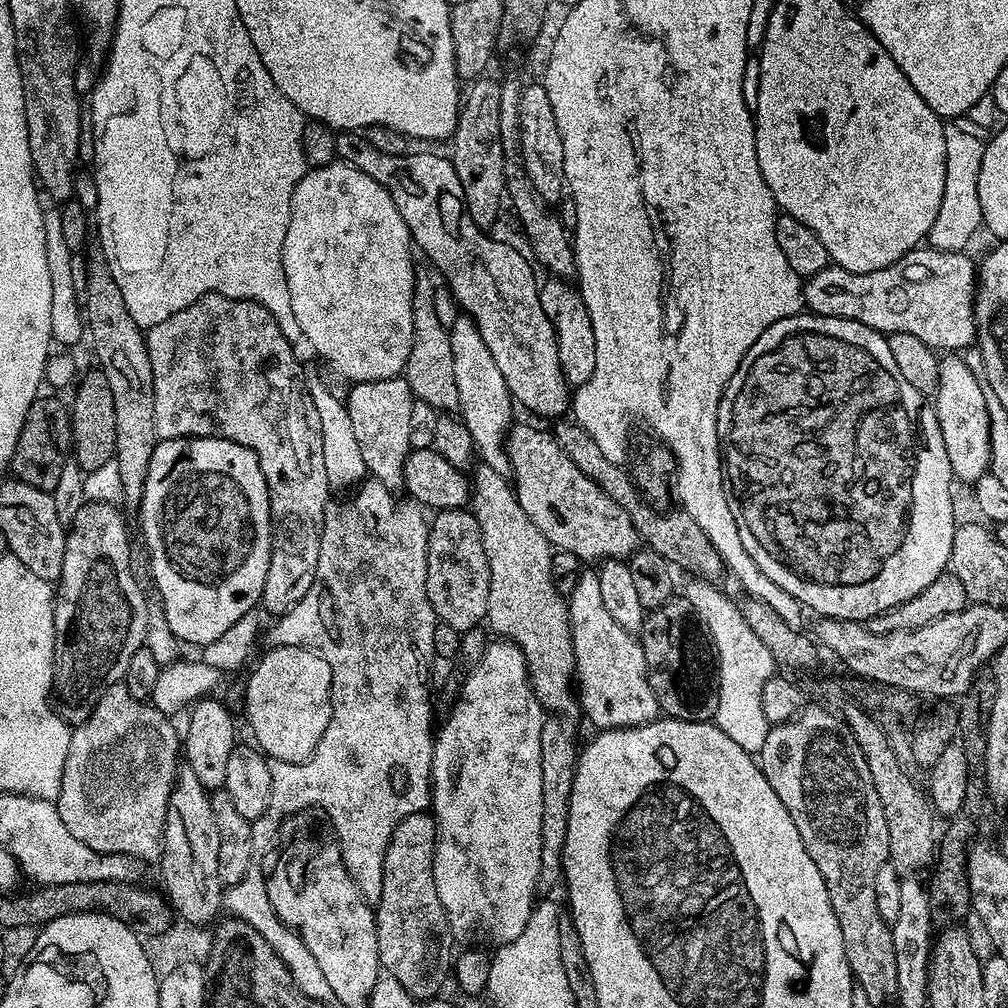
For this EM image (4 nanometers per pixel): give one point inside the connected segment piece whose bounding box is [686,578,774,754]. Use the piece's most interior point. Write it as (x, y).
(745, 664)

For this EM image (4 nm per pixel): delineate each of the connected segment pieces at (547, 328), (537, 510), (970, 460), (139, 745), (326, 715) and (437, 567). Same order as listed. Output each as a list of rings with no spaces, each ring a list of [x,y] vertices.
[[[340,132],[336,137],[337,157],[343,163],[362,170],[362,174],[370,174],[370,178],[381,184],[390,198],[394,198],[394,206],[398,206],[398,214],[402,214],[402,222],[406,222],[410,230],[413,245],[428,255],[429,262],[433,264],[431,267],[444,275],[443,283],[459,304],[459,311],[478,326],[478,334],[482,334],[482,342],[486,342],[486,347],[490,349],[490,358],[494,358],[502,378],[506,378],[513,401],[519,407],[521,404],[529,408],[536,416],[563,417],[570,408],[570,385],[558,358],[554,326],[542,310],[540,284],[532,273],[533,261],[527,255],[524,257],[514,245],[504,240],[491,240],[489,233],[473,222],[464,205],[462,182],[458,182],[458,174],[447,155],[414,152],[403,156],[384,154],[372,146],[363,134],[356,132]]]
[[[513,423],[508,430],[506,451],[518,502],[553,549],[569,551],[581,562],[603,562],[624,560],[641,547],[630,515],[571,461],[551,431]]]
[[[948,354],[941,359],[938,386],[934,393],[934,407],[938,426],[942,430],[942,442],[946,442],[946,454],[950,458],[953,477],[957,481],[965,480],[968,486],[975,485],[976,480],[982,478],[990,469],[990,414],[988,413],[990,396],[981,377],[972,372],[970,366],[966,366],[966,362],[959,355]]]
[[[123,682],[110,686],[98,698],[90,718],[72,728],[66,766],[62,770],[60,797],[54,802],[66,830],[86,842],[90,850],[131,856],[141,862],[155,861],[164,842],[164,823],[172,787],[176,781],[176,756],[182,752],[182,736],[151,702],[136,700]]]
[[[268,648],[248,676],[244,708],[248,711],[251,739],[265,756],[301,764],[314,754],[332,713],[332,671],[320,653],[310,648]]]
[[[467,507],[442,508],[431,517],[428,526],[426,598],[430,598],[430,606],[437,621],[446,626],[454,626],[454,630],[460,633],[485,623],[490,598],[490,566],[486,562],[486,549],[482,547],[482,530],[478,530],[478,518],[474,518]]]

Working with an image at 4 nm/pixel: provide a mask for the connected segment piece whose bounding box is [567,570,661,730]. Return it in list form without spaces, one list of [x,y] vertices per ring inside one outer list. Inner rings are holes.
[[[581,571],[568,601],[576,675],[578,708],[588,715],[593,729],[637,728],[661,715],[660,703],[648,681],[648,667],[639,639],[614,622],[598,591],[596,572]]]

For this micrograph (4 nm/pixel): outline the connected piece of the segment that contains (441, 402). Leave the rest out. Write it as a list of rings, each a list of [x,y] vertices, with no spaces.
[[[420,270],[416,274],[412,299],[414,342],[410,346],[410,358],[406,358],[402,375],[415,399],[426,402],[441,413],[448,414],[460,406],[458,386],[454,383],[454,353],[450,350],[450,331],[442,326],[440,319],[437,319],[434,307],[434,294],[438,284],[437,281],[432,281],[433,273],[428,272]]]

